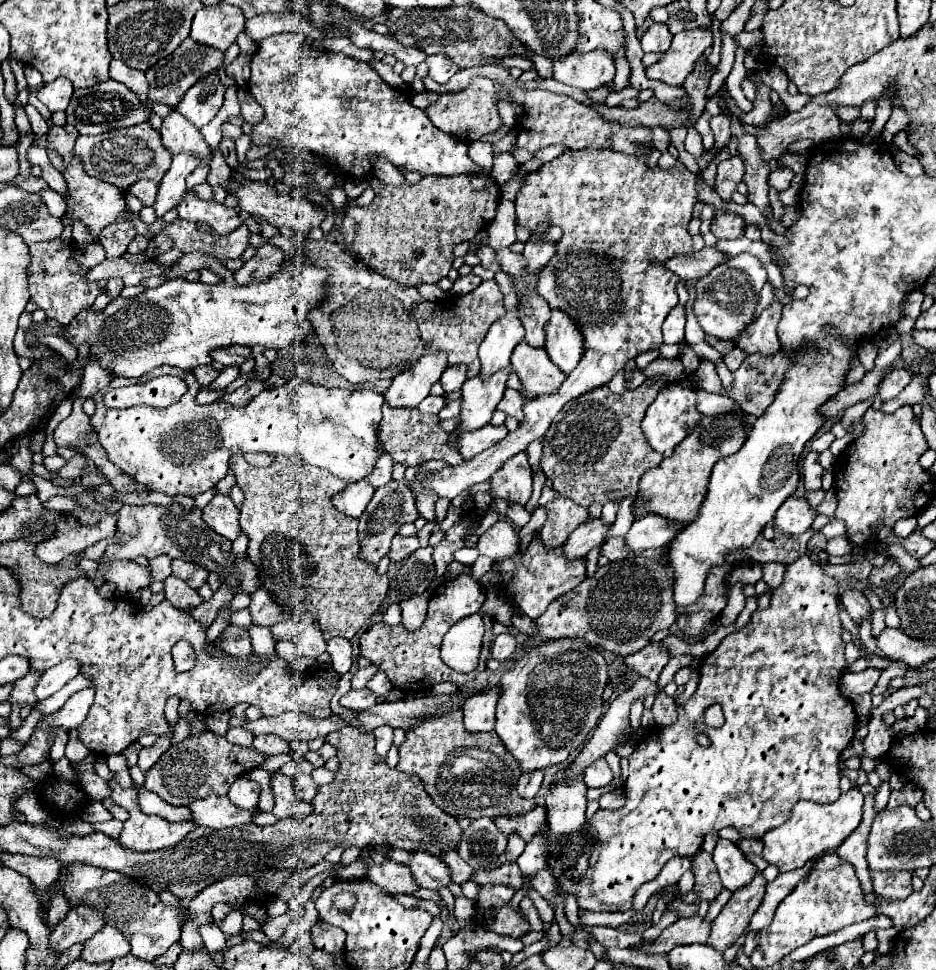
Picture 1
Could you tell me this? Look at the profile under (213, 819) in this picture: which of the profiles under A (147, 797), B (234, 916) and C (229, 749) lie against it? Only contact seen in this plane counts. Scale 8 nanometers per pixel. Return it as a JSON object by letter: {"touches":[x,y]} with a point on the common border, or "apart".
{"A":{"touches":[191,813]},"B":"apart","C":{"touches":[207,797]}}

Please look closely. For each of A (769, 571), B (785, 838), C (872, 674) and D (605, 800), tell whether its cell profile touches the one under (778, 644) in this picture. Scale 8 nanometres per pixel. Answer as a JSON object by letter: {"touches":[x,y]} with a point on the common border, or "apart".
{"A":{"touches":[783,578]},"B":{"touches":[791,810]},"C":{"touches":[839,688]},"D":{"touches":[620,807]}}

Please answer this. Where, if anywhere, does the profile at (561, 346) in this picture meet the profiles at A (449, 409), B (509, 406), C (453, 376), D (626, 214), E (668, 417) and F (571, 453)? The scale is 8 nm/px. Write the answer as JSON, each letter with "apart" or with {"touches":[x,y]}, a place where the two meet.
{"A":"apart","B":"apart","C":"apart","D":{"touches":[580,332]},"E":"apart","F":"apart"}

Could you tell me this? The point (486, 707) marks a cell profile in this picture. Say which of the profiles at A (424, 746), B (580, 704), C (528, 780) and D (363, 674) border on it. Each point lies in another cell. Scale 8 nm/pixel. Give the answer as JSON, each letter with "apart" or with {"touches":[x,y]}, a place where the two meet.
{"A":{"touches":[467,728]},"B":{"touches":[495,707]},"C":"apart","D":"apart"}

